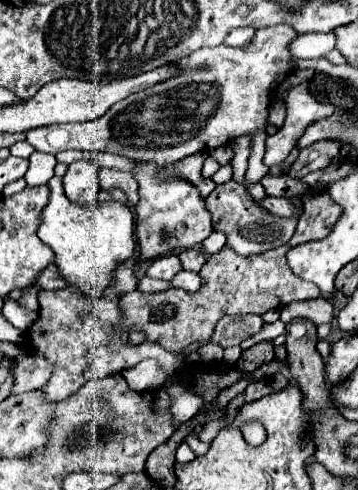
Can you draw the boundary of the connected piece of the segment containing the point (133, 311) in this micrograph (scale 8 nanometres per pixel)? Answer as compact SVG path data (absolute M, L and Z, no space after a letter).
M223 245L221 251L211 255L207 263L201 267L201 289L195 293L183 289L167 289L161 293L141 293L135 289L121 297L121 307L125 309L123 329L129 333L131 327L139 327L147 333L147 341L159 343L163 349L171 353L183 351L187 345L197 341L211 339L215 323L223 315L263 315L269 309L281 309L293 301L317 299L319 289L293 275L287 265L287 251L291 247L277 247L265 253L257 253L251 257L243 257L235 253L229 245Z

